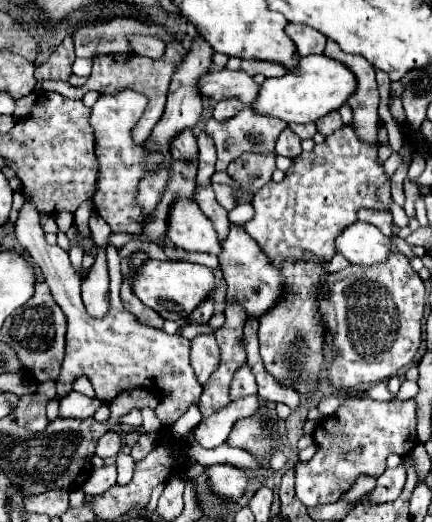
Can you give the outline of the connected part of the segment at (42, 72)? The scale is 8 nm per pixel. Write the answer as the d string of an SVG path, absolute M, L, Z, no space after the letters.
M77 26L65 36L65 40L57 46L57 50L49 56L49 60L35 68L37 82L43 82L43 80L63 80L63 82L67 82L69 80L71 64L75 60L75 52L73 52L73 32L75 30L77 30Z

